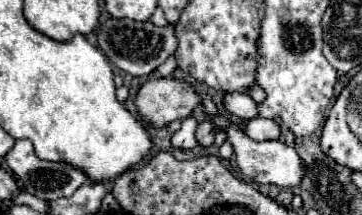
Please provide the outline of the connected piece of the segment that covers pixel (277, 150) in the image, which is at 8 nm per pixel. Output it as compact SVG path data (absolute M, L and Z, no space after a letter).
M203 94L203 106L205 106L205 112L209 116L215 116L211 118L215 122L217 128L225 128L227 130L227 140L233 144L235 148L235 156L237 156L237 166L239 170L251 178L253 182L259 182L259 184L275 184L275 186L281 186L281 188L291 188L291 186L297 186L301 184L303 176L305 176L305 164L301 160L301 156L297 154L295 148L287 146L285 142L281 140L269 140L269 142L255 142L251 138L247 138L247 134L233 122L229 120L225 114L221 114L215 104L211 102L209 96Z

